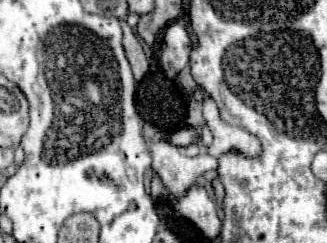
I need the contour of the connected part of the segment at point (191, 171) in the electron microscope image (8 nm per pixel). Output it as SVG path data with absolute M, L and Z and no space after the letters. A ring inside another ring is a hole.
M146 139L148 151L152 155L152 169L160 175L166 189L172 193L172 197L182 197L186 189L206 171L218 169L218 159L214 159L208 153L188 157L184 155L176 145L164 141L164 139Z

